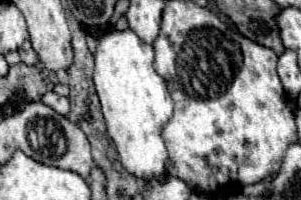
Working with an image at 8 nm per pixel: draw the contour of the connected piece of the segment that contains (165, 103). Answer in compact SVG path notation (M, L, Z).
M131 28L125 30L111 30L101 36L97 50L95 50L95 74L93 82L103 106L103 116L107 122L107 132L115 142L119 152L119 162L137 178L153 178L165 176L165 160L167 150L161 140L161 126L173 116L173 100L169 96L165 80L153 70L153 46L141 40Z

